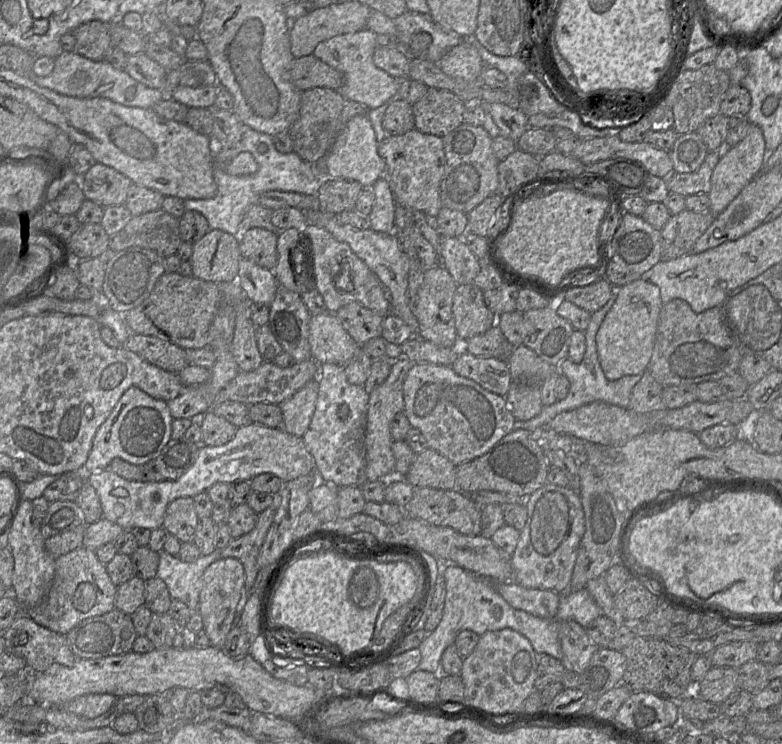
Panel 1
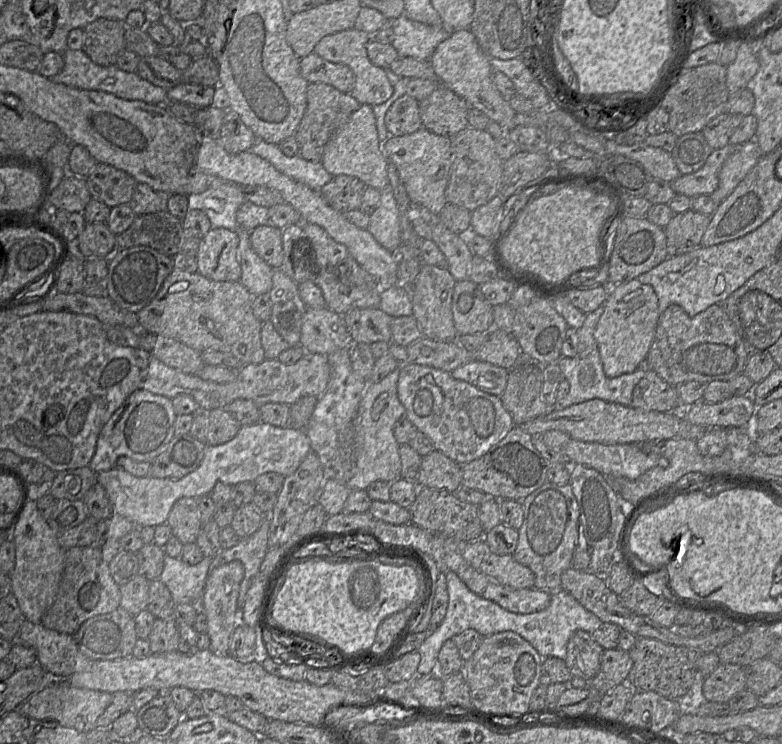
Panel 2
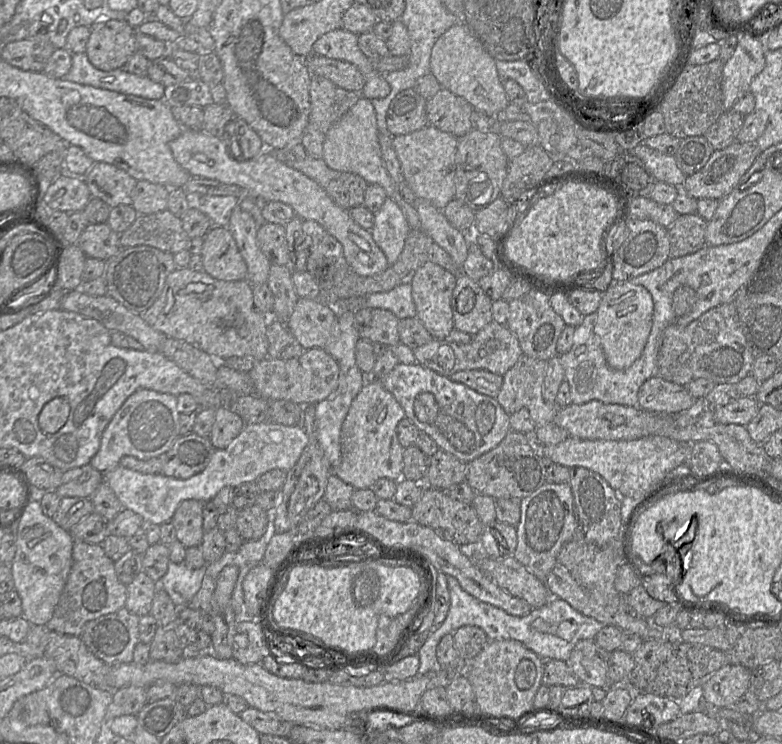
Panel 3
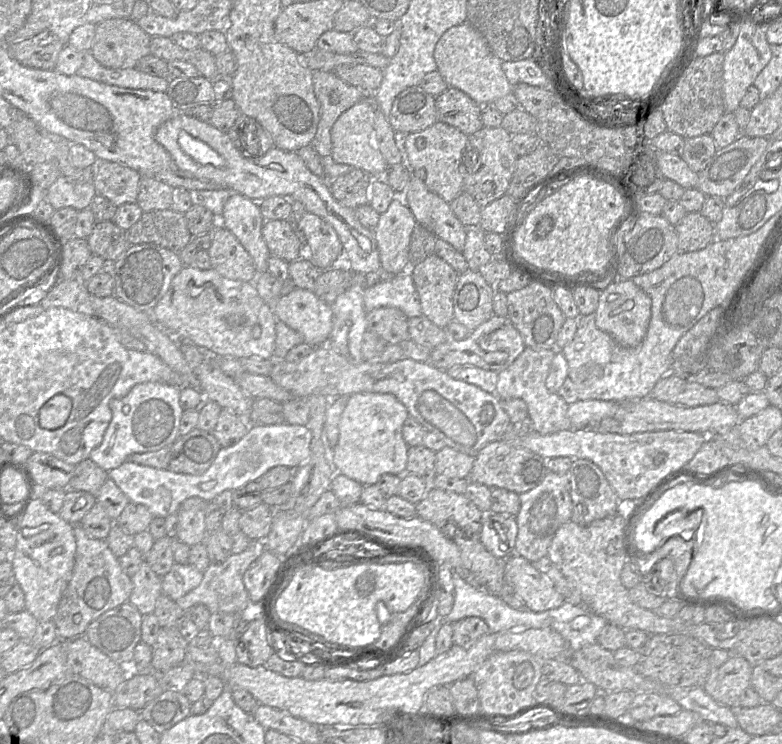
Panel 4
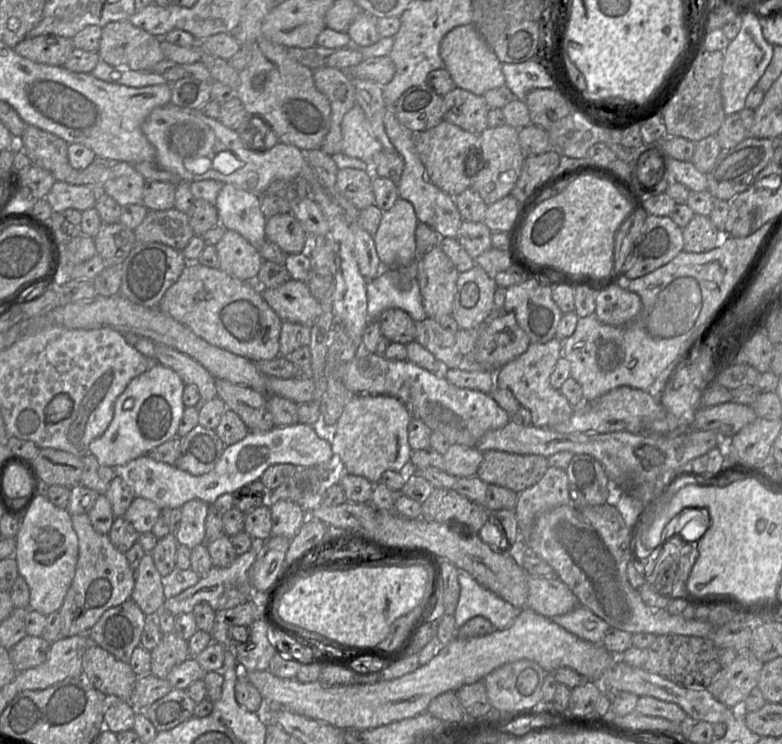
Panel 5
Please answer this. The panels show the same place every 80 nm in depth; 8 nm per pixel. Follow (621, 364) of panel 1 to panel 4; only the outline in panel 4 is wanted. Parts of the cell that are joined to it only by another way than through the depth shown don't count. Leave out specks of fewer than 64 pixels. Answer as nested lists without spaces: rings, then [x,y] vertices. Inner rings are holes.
[[[631,279],[609,284],[600,291],[595,324],[598,329],[610,335],[616,343],[623,347],[636,347],[644,339],[651,316],[651,299]]]

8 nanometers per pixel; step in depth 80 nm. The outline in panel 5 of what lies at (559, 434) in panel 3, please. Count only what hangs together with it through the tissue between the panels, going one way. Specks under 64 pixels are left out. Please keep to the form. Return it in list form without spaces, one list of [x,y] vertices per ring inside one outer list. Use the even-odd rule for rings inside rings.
[[[553,338],[546,343],[530,343],[527,350],[495,372],[495,387],[509,389],[521,406],[531,413],[532,425],[538,428],[552,428],[567,421],[574,408],[567,399],[549,382],[556,362],[561,356],[562,342]]]

